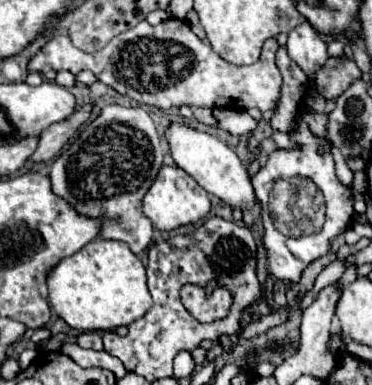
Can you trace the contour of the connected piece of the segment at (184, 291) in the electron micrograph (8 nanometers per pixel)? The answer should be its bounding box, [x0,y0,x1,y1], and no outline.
[180,284,232,323]

